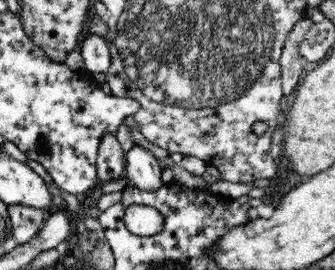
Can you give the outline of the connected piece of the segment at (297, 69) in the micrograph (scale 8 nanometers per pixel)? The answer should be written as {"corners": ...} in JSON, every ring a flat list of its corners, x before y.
{"corners":[[301,19,289,32,283,48,279,64,281,65,282,91,284,94,295,92,299,80,304,76,306,60,300,55,297,46,305,39,305,34,312,28,310,19]]}

